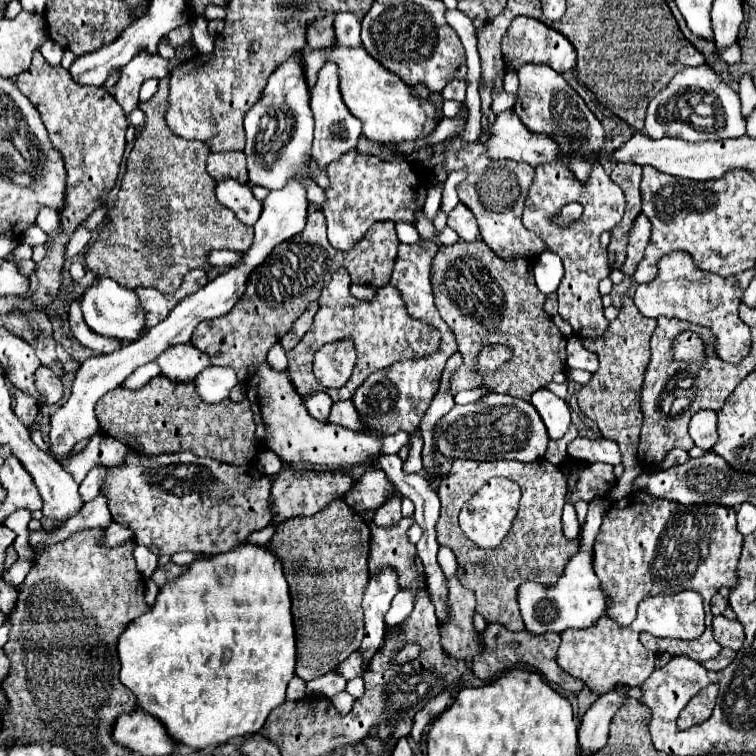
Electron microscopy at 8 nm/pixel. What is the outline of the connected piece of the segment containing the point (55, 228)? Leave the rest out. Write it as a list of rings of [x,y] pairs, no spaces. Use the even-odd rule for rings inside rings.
[[[42,208],[38,212],[38,218],[36,218],[36,224],[46,232],[46,234],[60,234],[60,216],[56,210],[52,208]]]

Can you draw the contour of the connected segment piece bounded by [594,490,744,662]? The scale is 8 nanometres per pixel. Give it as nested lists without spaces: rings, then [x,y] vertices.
[[[638,490],[612,502],[594,542],[594,570],[600,578],[602,592],[606,592],[606,616],[614,618],[616,624],[630,626],[636,618],[638,602],[646,596],[696,590],[704,598],[706,610],[706,632],[698,640],[646,638],[646,634],[640,634],[640,642],[656,654],[670,652],[672,656],[688,656],[696,662],[718,656],[722,646],[714,640],[710,602],[720,588],[738,586],[736,568],[742,540],[744,536],[736,528],[734,508],[718,504],[682,506]]]

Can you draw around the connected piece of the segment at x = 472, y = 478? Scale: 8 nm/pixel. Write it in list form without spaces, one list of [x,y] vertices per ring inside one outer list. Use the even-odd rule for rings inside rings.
[[[454,460],[452,468],[438,486],[438,496],[442,500],[442,512],[438,520],[438,542],[448,546],[458,560],[458,580],[462,586],[474,590],[476,612],[486,622],[498,622],[508,630],[524,630],[520,610],[518,610],[518,584],[534,580],[546,586],[560,580],[566,564],[578,552],[578,540],[568,540],[562,532],[562,506],[566,496],[566,476],[564,472],[548,460],[524,462],[474,462],[474,460]],[[494,476],[504,476],[514,480],[522,488],[520,510],[514,524],[502,544],[494,550],[482,550],[472,540],[464,536],[458,526],[458,512],[462,506]]]

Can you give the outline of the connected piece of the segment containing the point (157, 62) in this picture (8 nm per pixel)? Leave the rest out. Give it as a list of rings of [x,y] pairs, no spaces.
[[[140,52],[124,68],[120,68],[120,76],[114,86],[114,100],[122,106],[126,116],[134,110],[138,110],[138,90],[144,80],[148,80],[148,78],[160,80],[160,78],[168,76],[166,64],[168,62],[158,54],[148,56],[148,54]]]

